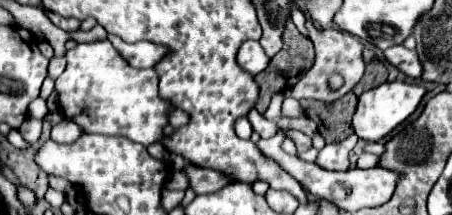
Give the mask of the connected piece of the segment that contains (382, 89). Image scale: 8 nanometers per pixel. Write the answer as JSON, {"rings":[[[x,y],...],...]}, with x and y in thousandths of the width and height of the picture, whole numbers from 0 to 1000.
{"rings":[[[854,381],[836,409],[810,419],[796,456],[792,456],[792,502],[779,558],[783,614],[792,623],[792,642],[801,651],[819,651],[819,660],[836,660],[850,633],[858,633],[876,586],[885,586],[894,558],[903,558],[925,484],[934,474],[934,456],[942,447],[942,400],[934,391],[903,391],[903,381]]]}

